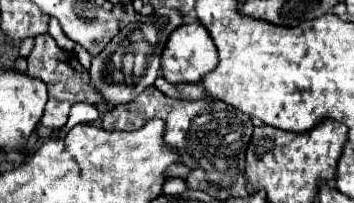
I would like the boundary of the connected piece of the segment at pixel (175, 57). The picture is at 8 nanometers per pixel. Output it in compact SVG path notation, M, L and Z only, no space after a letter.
M198 21L178 27L170 35L166 49L162 53L162 77L174 85L176 83L200 83L206 73L216 69L216 65L218 65L216 45L212 43L212 37L204 29L204 25L200 25Z

